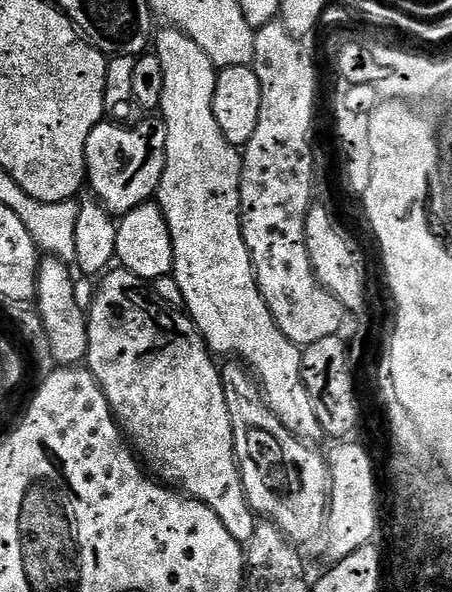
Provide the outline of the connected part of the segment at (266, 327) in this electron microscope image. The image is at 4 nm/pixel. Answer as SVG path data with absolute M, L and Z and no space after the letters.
M165 27L165 30L157 37L155 52L159 63L163 63L163 99L161 100L159 117L167 127L167 155L165 156L165 166L163 167L163 179L157 188L155 201L156 204L160 205L163 215L167 219L167 227L171 231L171 243L173 244L172 280L177 280L177 289L181 292L182 299L185 300L186 306L184 305L184 308L187 310L189 318L197 324L197 329L202 337L204 337L205 344L209 346L210 353L214 355L220 355L222 353L225 359L240 359L244 362L259 378L259 384L265 394L265 402L268 403L271 412L281 420L283 427L287 427L287 431L291 431L291 435L295 435L303 442L317 443L317 440L322 440L326 434L319 423L319 415L315 415L315 407L311 407L311 395L307 395L307 387L303 383L303 375L301 374L301 349L293 345L291 339L287 339L287 335L283 335L283 331L279 331L279 327L269 310L269 305L263 299L261 288L257 285L257 276L253 270L253 260L249 254L247 243L243 239L243 231L241 230L242 154L239 152L238 146L231 144L223 135L223 131L219 131L219 123L215 123L215 111L213 110L215 83L217 82L219 70L217 66L211 63L211 59L203 51L203 47L199 47L199 43L195 43L195 39L188 37L182 29Z

